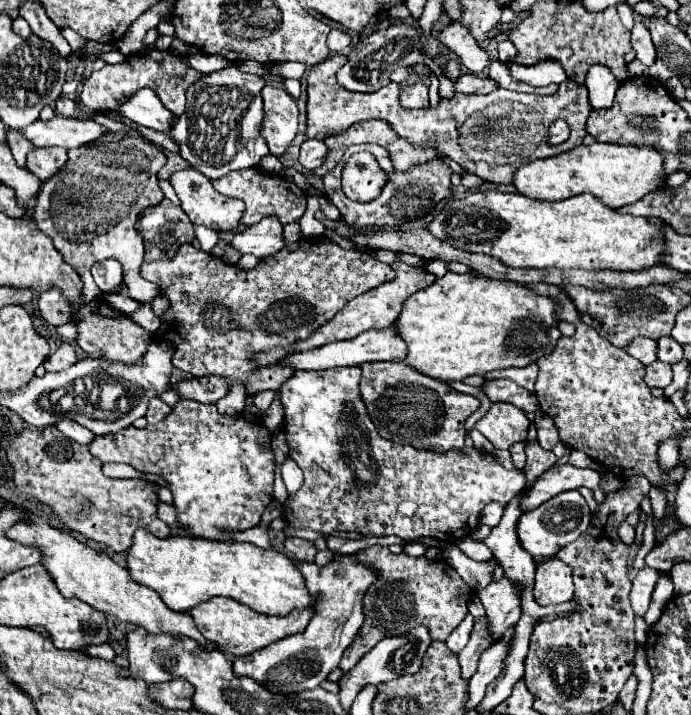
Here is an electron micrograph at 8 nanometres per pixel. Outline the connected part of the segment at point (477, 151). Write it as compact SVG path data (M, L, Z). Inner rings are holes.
M332 54L308 72L308 138L322 140L348 130L354 122L382 118L406 140L434 146L440 154L456 160L466 172L494 184L510 184L514 170L522 164L572 150L574 146L580 146L586 136L586 120L592 108L588 106L588 88L578 82L566 80L560 84L558 92L550 96L532 96L498 88L486 96L456 94L454 98L442 98L438 108L412 110L400 104L400 86L396 82L390 82L386 88L370 94L348 92L338 86L336 72L344 62L344 54ZM536 114L540 114L540 126L536 126ZM560 118L568 122L570 138L558 146L550 146L548 128Z

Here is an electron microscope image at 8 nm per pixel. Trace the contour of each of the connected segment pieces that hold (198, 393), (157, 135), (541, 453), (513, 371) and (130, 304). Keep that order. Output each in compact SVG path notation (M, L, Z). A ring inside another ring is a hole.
M204 376L204 378L180 380L180 382L176 382L176 386L170 386L170 388L174 388L178 392L178 396L184 400L212 404L228 392L228 382L226 382L226 378L220 378L220 376L214 376L214 378Z
M124 122L124 124L128 124L128 126L132 126L132 128L136 128L142 136L146 136L148 140L152 140L152 142L158 142L158 144L162 144L164 148L168 148L168 150L174 150L174 152L178 152L178 148L176 148L176 142L172 142L170 138L168 138L168 134L166 132L152 132L150 128L142 128L142 126L138 126L138 124L134 124L134 122Z
M530 424L530 428L528 428L528 438L524 440L524 444L526 444L526 456L528 456L524 472L526 472L526 478L528 478L526 486L530 486L544 470L552 468L558 458L556 458L556 454L552 450L544 450L540 446L538 432L536 432L534 424Z
M538 364L526 366L526 368L508 368L508 370L494 370L492 374L486 374L488 380L496 380L496 378L510 378L516 384L520 384L522 388L534 392L534 382L538 376Z
M106 294L104 300L108 300L108 306L116 306L116 310L124 314L132 314L134 310L140 308L140 302L134 298L128 298L124 294Z

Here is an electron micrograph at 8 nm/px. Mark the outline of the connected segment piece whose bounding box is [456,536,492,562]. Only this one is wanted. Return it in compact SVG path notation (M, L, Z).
M462 538L460 542L456 542L458 546L460 546L460 550L464 550L464 554L466 556L470 556L472 560L476 560L476 562L486 562L486 560L490 560L492 558L492 554L490 554L490 550L482 544L482 542L474 542L472 538Z

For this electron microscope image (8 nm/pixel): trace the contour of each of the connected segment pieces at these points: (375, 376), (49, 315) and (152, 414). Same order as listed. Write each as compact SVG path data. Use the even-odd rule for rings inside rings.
M368 362L360 368L360 392L382 438L434 452L448 452L464 446L464 420L478 410L478 398L456 392L444 382L418 374L404 362Z
M48 290L38 300L38 312L46 324L60 326L60 324L66 324L72 320L74 308L68 302L64 302L64 298L60 296L58 290Z
M154 398L154 400L148 404L148 410L146 410L146 420L148 420L148 424L156 424L156 422L160 422L162 418L166 418L168 414L170 414L170 408L168 408L162 400Z

